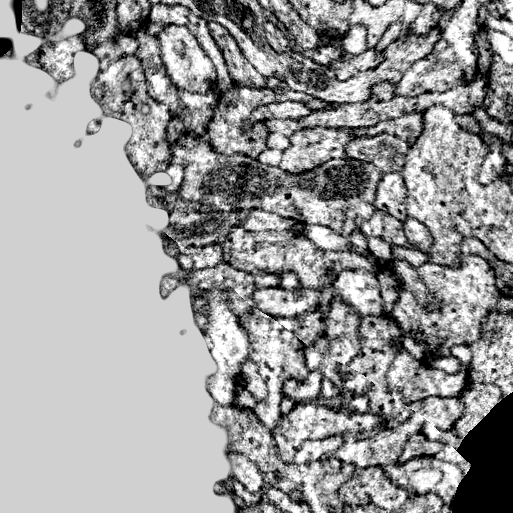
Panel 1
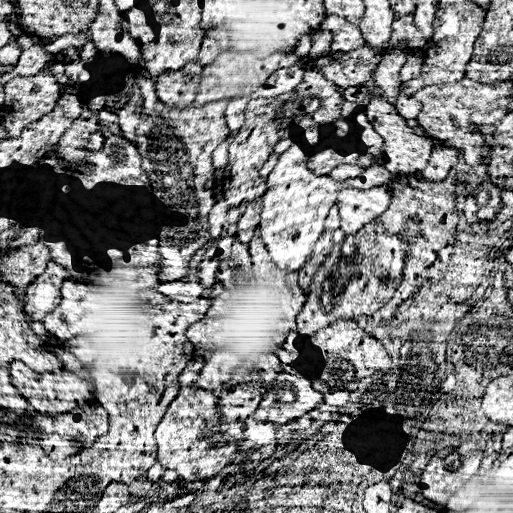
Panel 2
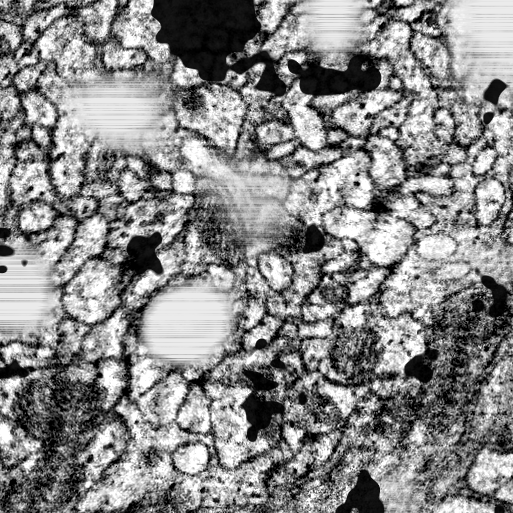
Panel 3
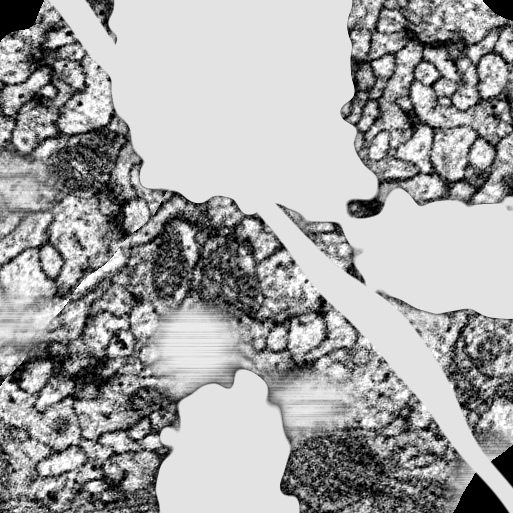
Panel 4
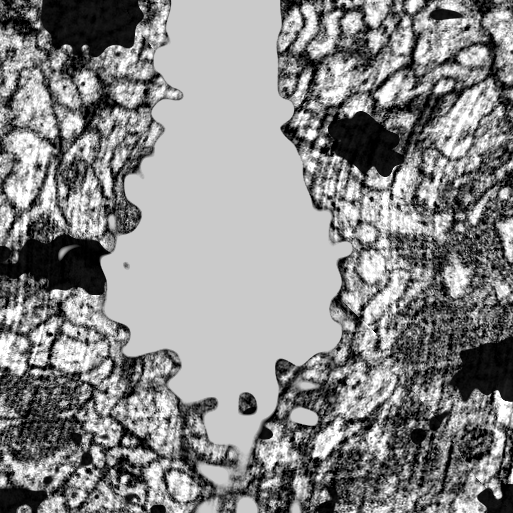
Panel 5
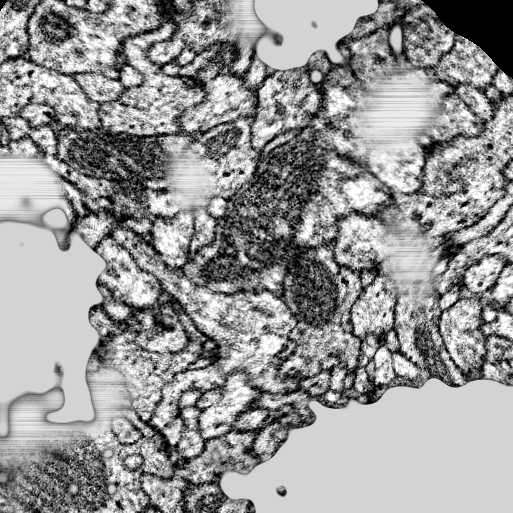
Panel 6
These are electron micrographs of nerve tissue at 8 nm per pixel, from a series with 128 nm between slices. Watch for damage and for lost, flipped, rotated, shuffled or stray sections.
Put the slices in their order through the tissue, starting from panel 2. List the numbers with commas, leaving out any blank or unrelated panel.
2, 1, 3, 4, 5, 6

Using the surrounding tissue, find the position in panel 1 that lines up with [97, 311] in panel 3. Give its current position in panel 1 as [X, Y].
[169, 53]

